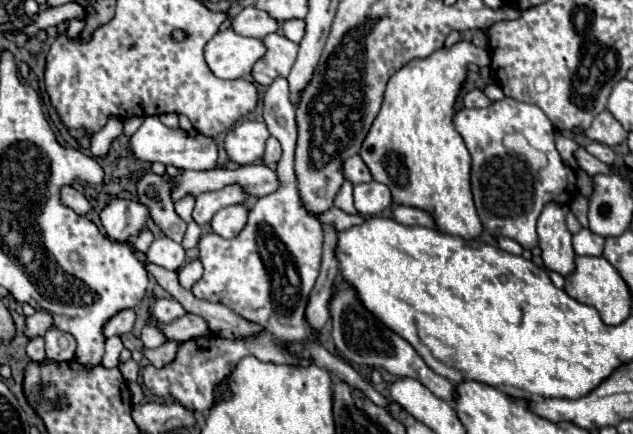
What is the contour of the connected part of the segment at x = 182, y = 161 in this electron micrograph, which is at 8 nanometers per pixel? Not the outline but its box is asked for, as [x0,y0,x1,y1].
[129,116,217,170]

